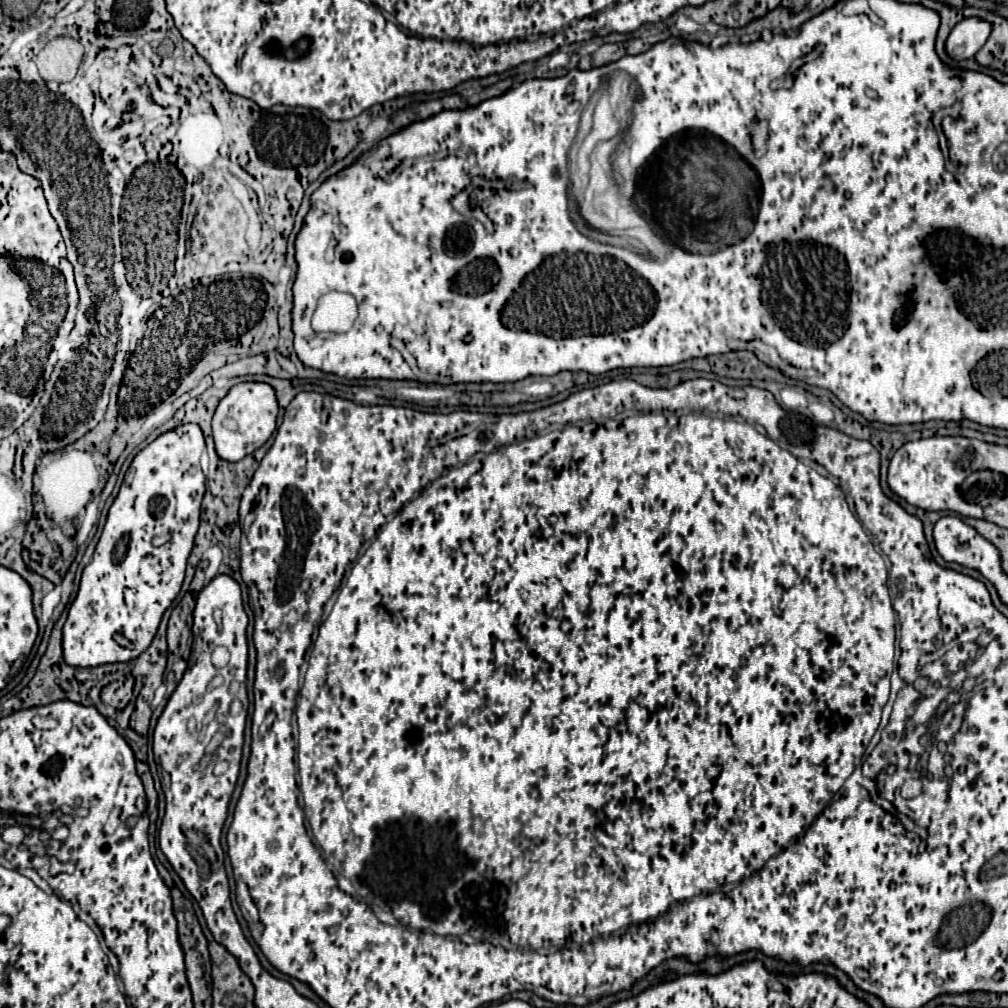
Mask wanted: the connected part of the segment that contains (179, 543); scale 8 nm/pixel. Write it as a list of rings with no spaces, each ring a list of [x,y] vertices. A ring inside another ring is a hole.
[[[184,424],[184,426],[178,426],[178,428],[174,428],[174,430],[170,430],[170,432],[166,432],[166,434],[162,434],[162,436],[158,436],[158,438],[156,438],[156,440],[154,440],[154,442],[152,442],[152,444],[148,444],[148,446],[146,446],[146,448],[144,448],[144,450],[140,450],[140,452],[138,452],[138,454],[136,454],[136,458],[134,458],[134,462],[132,462],[132,466],[130,466],[130,468],[128,468],[128,472],[126,472],[126,478],[124,478],[124,482],[122,482],[122,486],[120,486],[120,492],[118,492],[118,496],[116,496],[116,500],[114,500],[114,502],[112,502],[112,506],[110,506],[110,512],[108,512],[108,520],[106,520],[106,526],[104,526],[104,530],[102,530],[102,536],[100,536],[100,542],[98,542],[98,546],[96,546],[96,552],[94,552],[94,562],[92,562],[92,564],[90,564],[90,566],[86,566],[86,568],[84,568],[84,572],[82,572],[82,580],[80,580],[80,590],[78,590],[78,596],[76,596],[76,600],[74,600],[74,602],[72,602],[72,606],[70,606],[70,610],[68,610],[68,620],[66,620],[66,624],[64,624],[64,628],[62,628],[62,650],[64,650],[64,660],[66,660],[66,664],[86,664],[86,666],[88,666],[88,668],[94,668],[94,666],[96,666],[96,664],[114,664],[114,662],[128,662],[128,660],[134,660],[134,658],[136,658],[136,656],[140,656],[140,654],[142,654],[142,652],[144,652],[144,650],[146,650],[146,648],[148,648],[148,646],[150,646],[150,642],[152,642],[152,638],[154,638],[154,634],[156,634],[156,630],[158,630],[158,624],[160,624],[160,618],[162,618],[162,614],[164,614],[164,612],[166,612],[166,610],[168,610],[168,606],[170,606],[170,604],[172,604],[172,602],[174,602],[174,598],[176,598],[176,596],[178,596],[178,592],[180,592],[180,586],[182,586],[182,580],[184,580],[184,570],[186,570],[186,562],[188,562],[188,556],[190,556],[190,550],[192,550],[192,546],[194,546],[194,536],[196,536],[196,532],[198,532],[198,522],[200,522],[200,504],[202,504],[202,498],[204,498],[204,490],[206,490],[206,478],[204,478],[204,472],[202,472],[202,468],[200,468],[200,456],[202,456],[202,452],[204,452],[204,450],[206,450],[206,444],[204,444],[204,436],[202,436],[202,430],[200,430],[200,426],[198,426],[198,424]],[[164,532],[168,532],[168,534],[170,534],[170,540],[166,540],[166,542],[164,542],[164,544],[160,544],[160,546],[154,546],[154,544],[152,544],[152,540],[154,540],[154,538],[156,538],[156,536],[160,536],[160,534],[164,534]],[[118,534],[130,534],[130,554],[126,554],[126,540],[120,540],[120,542],[118,542]],[[116,636],[122,636],[122,638],[126,638],[126,640],[128,640],[128,642],[130,642],[130,644],[132,644],[132,646],[120,646],[120,644],[118,644],[118,642],[116,642]]]

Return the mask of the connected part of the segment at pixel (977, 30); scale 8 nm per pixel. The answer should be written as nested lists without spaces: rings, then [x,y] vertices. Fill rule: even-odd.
[[[978,18],[962,20],[960,24],[952,28],[950,36],[946,38],[946,44],[944,44],[946,54],[956,62],[972,58],[988,40],[990,28],[992,26],[988,22],[978,20]]]

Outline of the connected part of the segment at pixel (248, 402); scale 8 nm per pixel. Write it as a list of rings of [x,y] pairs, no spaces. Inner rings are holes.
[[[240,382],[232,386],[232,390],[220,400],[212,418],[212,432],[218,456],[228,462],[238,462],[260,446],[264,446],[276,430],[276,414],[278,402],[272,386],[264,382]]]

